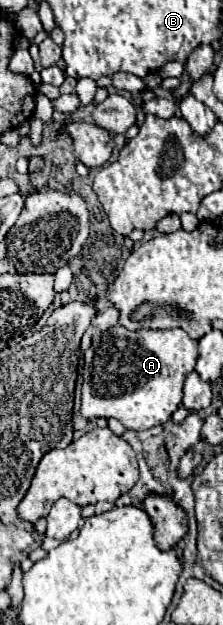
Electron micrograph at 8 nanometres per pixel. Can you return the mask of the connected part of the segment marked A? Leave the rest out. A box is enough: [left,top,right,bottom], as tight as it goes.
[82,327,198,431]

